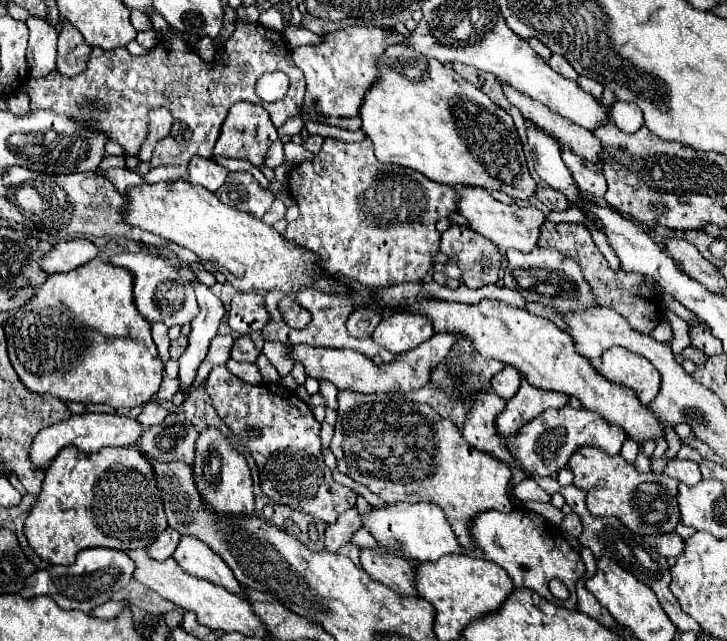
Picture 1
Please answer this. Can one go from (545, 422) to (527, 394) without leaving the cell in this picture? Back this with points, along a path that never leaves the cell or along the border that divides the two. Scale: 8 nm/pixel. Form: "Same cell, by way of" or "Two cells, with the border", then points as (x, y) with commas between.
Two cells, with the border (504, 441), (508, 437), (514, 436), (522, 425), (525, 425), (527, 421), (531, 421), (540, 413), (546, 411), (546, 409), (559, 409), (568, 404)

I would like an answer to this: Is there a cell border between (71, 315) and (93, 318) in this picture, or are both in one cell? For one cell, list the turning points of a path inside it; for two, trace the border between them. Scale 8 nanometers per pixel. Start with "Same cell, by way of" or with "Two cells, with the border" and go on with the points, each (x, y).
Same cell, by way of (82, 317)

